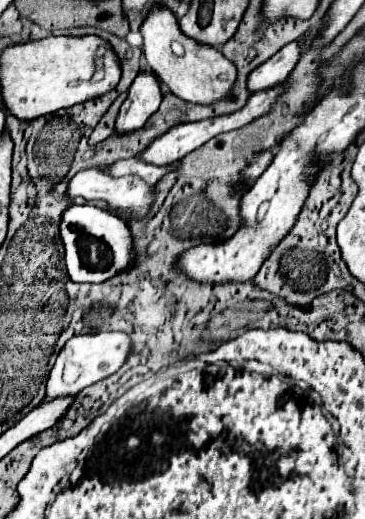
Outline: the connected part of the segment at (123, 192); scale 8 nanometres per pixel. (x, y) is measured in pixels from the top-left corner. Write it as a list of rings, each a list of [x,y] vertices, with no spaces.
[[[81,170],[69,182],[65,194],[69,198],[83,196],[87,200],[105,200],[113,208],[113,214],[119,210],[135,210],[145,216],[153,198],[153,186],[145,184],[137,176],[113,178],[99,170]]]

